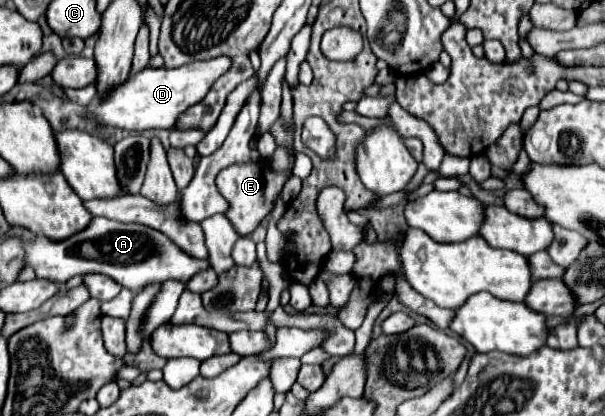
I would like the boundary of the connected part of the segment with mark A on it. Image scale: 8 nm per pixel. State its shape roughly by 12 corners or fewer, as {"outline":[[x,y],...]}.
{"outline":[[93,218],[61,244],[23,240],[63,284],[97,272],[133,292],[209,268],[163,232]]}

